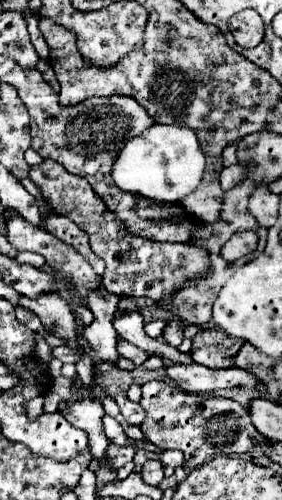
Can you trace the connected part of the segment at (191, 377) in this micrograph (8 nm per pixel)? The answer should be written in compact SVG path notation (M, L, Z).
M167 364L165 374L189 394L215 394L223 388L259 388L257 378L241 368L211 370L199 364Z

